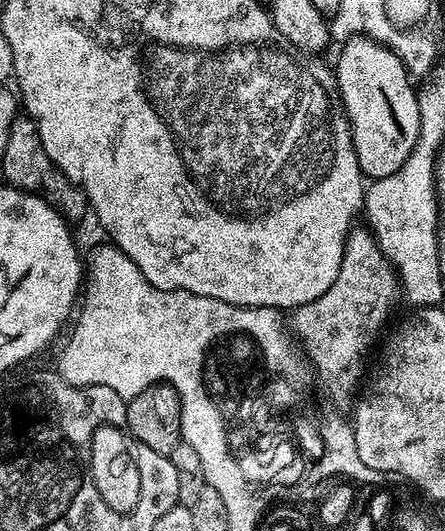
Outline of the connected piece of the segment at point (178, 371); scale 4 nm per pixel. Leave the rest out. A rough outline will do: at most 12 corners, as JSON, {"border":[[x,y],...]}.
{"border":[[92,258],[59,377],[125,400],[167,382],[205,483],[228,474],[204,345],[249,327],[287,359],[281,311],[163,290]]}

